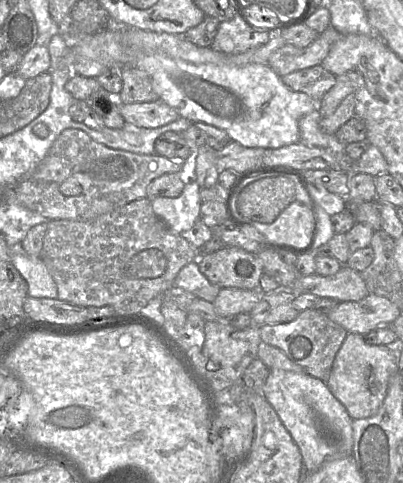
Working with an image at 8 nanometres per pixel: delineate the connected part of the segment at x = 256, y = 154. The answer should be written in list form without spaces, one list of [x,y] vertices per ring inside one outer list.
[[[232,141],[221,149],[214,149],[214,164],[217,171],[231,170],[240,173],[259,166],[278,168],[265,161],[266,151],[256,148],[245,147]]]

